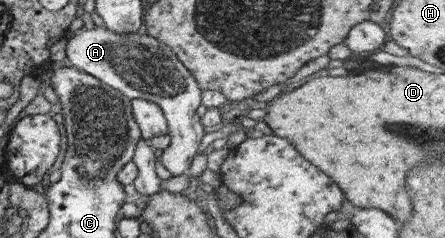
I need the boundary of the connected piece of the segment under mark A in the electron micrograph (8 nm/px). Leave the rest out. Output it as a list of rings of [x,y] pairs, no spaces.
[[[96,25],[82,27],[74,33],[65,45],[66,63],[119,90],[129,99],[145,99],[158,105],[167,120],[170,135],[170,143],[158,160],[171,176],[184,175],[204,134],[200,118],[195,114],[201,105],[201,89],[194,77],[169,47],[147,33],[117,35]]]

